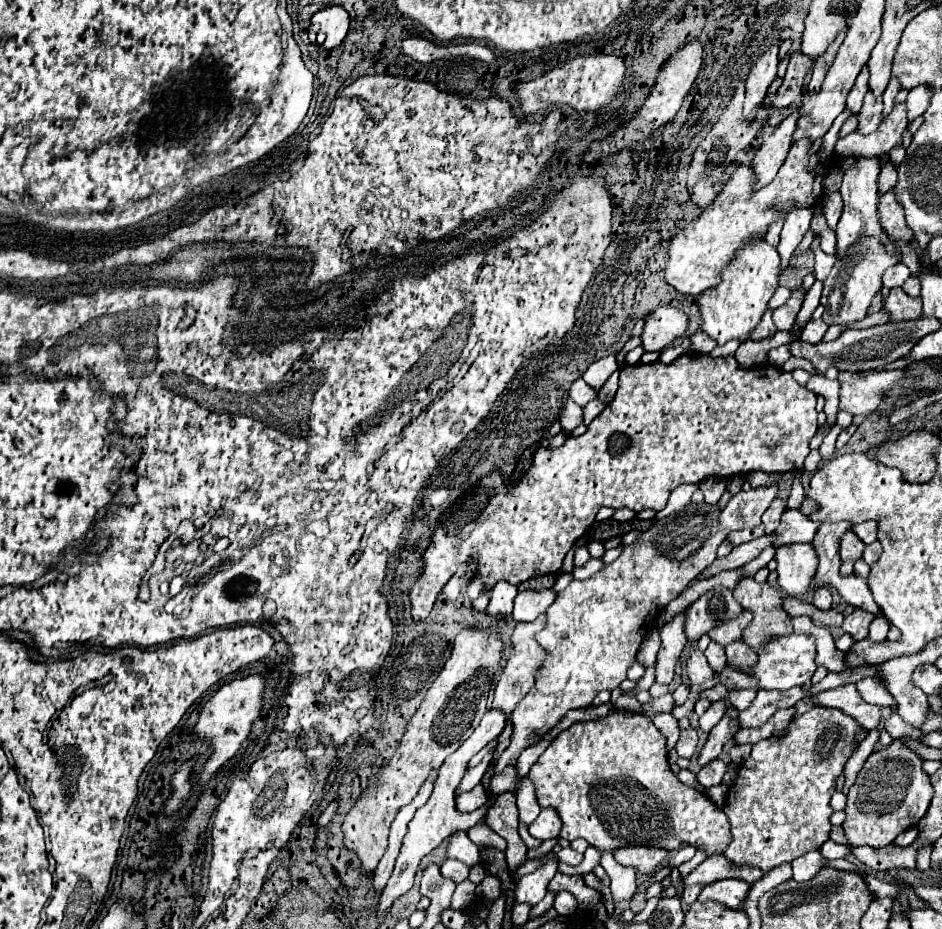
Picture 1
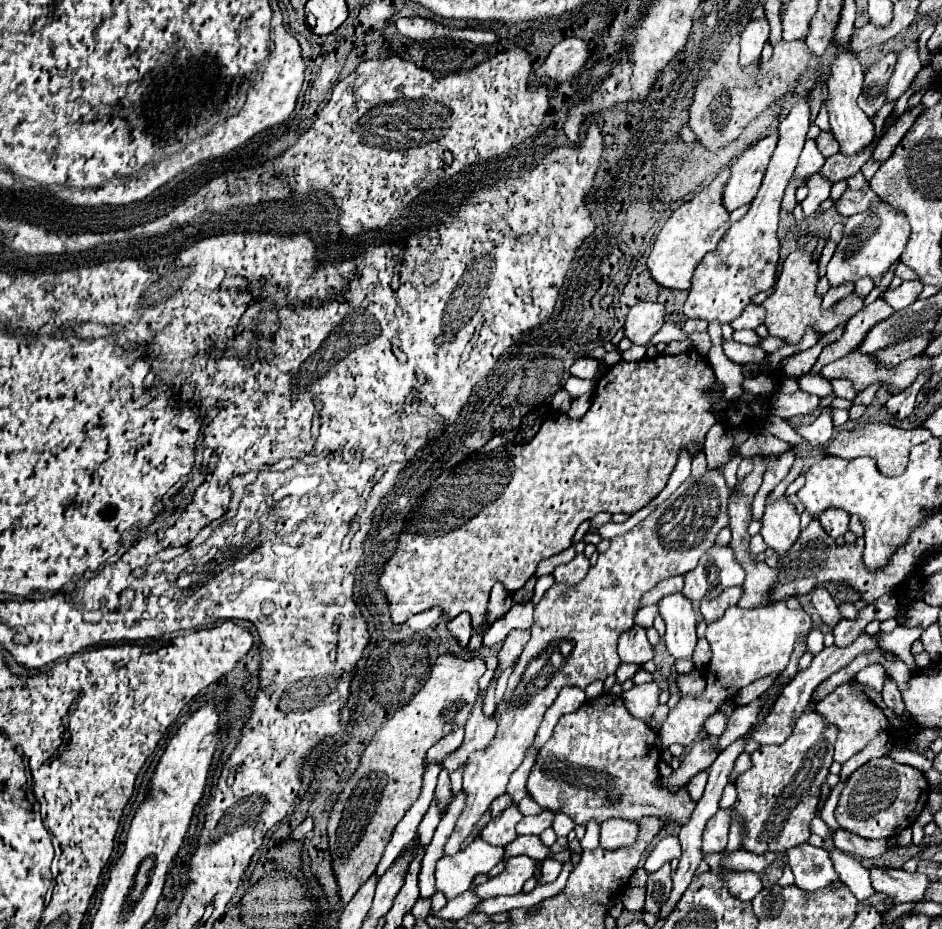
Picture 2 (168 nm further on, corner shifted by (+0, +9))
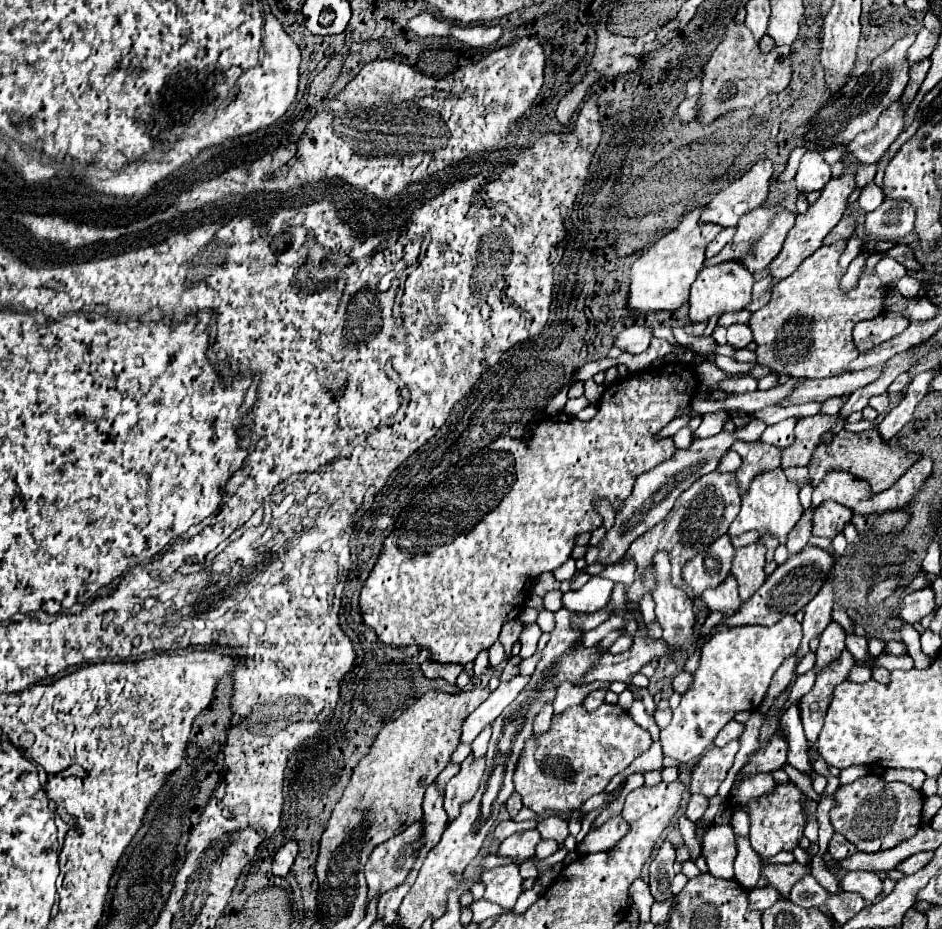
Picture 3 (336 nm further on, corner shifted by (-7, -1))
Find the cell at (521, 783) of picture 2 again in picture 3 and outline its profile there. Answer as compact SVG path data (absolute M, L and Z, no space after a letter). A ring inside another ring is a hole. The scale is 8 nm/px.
M547 703L540 713L535 717L533 723L534 736L540 736L544 732L548 731L550 727L554 709L551 703Z

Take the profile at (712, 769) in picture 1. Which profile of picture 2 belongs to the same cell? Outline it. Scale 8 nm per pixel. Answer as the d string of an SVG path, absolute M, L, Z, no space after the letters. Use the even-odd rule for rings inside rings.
M703 770L703 772L695 774L695 776L689 780L687 788L689 788L689 794L691 794L693 800L699 800L699 798L701 798L701 794L703 794L703 790L705 790L705 784L707 784L707 776L709 776L709 770Z

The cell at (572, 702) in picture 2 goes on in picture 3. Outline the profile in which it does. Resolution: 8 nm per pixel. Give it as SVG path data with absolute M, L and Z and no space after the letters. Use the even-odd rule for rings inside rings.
M594 681L592 684L586 684L586 686L576 686L576 684L570 684L570 682L558 684L558 688L556 688L556 698L554 698L554 712L566 710L566 706L580 704L586 694L590 694L592 690L601 688L608 689L609 684L602 681Z

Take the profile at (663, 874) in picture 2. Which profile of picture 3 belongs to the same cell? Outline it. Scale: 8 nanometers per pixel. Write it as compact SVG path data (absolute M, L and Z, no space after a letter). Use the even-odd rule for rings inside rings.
M664 842L656 854L656 858L650 862L650 892L654 896L654 900L662 902L668 900L672 896L670 892L670 884L674 874L674 856L676 856L676 848L670 842Z

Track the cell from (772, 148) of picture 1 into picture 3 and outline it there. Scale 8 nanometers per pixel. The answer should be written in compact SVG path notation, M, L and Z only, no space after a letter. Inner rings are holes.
M760 160L742 178L734 180L726 190L716 194L700 216L700 222L718 224L722 228L736 226L738 218L764 204L770 188L772 162Z

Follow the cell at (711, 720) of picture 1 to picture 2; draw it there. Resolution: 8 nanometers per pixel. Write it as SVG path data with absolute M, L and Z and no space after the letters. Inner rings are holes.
M715 712L715 714L711 714L711 716L705 720L705 732L707 732L709 736L721 736L723 730L725 730L725 724L727 724L725 716L723 716L721 712Z

